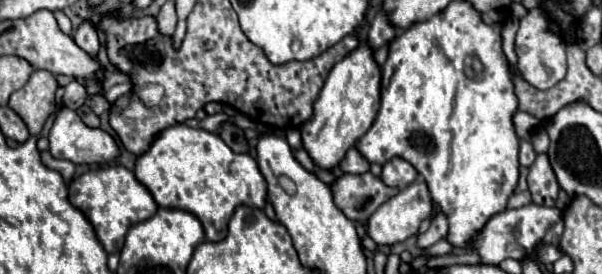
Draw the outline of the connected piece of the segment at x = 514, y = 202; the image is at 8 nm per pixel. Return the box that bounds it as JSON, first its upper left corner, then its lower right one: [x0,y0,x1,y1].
[507,190,531,208]

